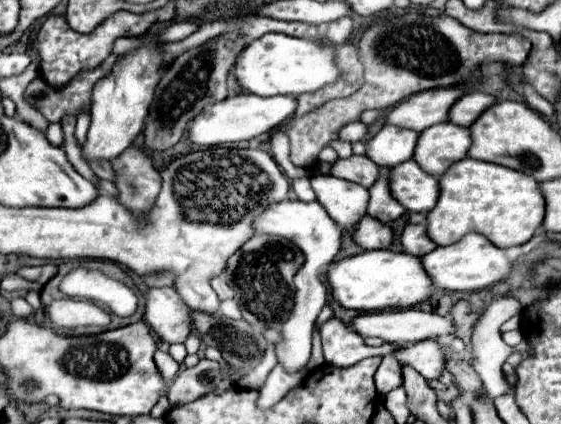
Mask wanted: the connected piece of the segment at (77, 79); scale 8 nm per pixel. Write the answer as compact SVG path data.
M109 55L99 67L77 73L65 87L55 89L43 77L33 79L25 89L25 101L33 105L47 121L59 121L67 111L77 115L79 111L89 111L91 105L91 87L103 75L107 75L117 61L117 55Z

